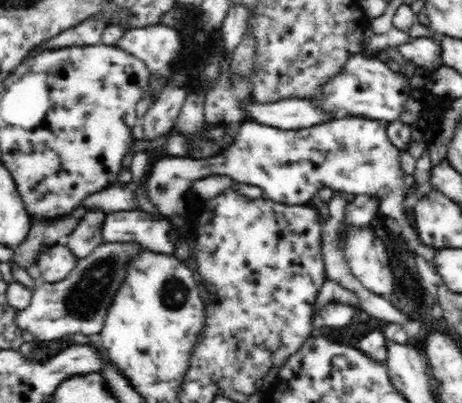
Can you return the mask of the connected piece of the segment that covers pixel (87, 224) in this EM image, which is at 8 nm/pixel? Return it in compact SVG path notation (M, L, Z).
M89 209L87 215L64 239L68 249L77 260L88 257L102 243L102 225L106 214L102 210Z

